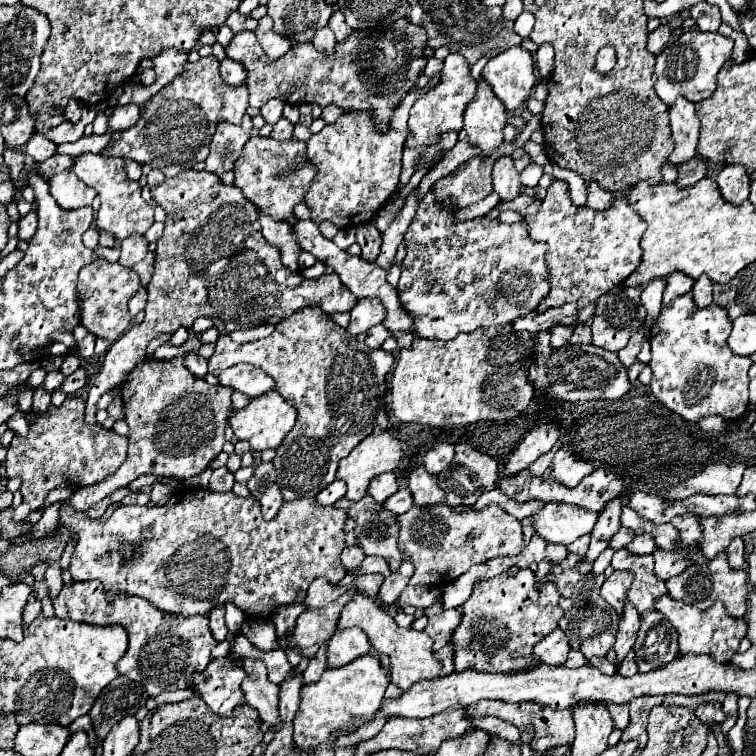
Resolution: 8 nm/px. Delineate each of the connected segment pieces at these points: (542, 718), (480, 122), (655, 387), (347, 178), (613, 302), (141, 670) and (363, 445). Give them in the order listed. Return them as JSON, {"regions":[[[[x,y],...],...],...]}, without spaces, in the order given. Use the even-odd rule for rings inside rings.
{"regions":[[[[478,701],[470,707],[466,707],[466,713],[470,717],[500,717],[512,725],[516,725],[520,731],[524,729],[534,729],[534,737],[530,741],[530,747],[534,751],[546,751],[550,747],[556,747],[556,745],[570,745],[574,741],[574,725],[572,725],[572,709],[564,709],[564,711],[558,711],[558,709],[548,709],[544,705],[536,705],[536,703],[530,703],[530,701],[524,701],[524,703],[504,703],[504,701]]],[[[480,79],[476,95],[466,105],[464,111],[464,131],[468,141],[482,151],[486,159],[502,141],[502,129],[506,125],[506,109],[492,93],[490,85]]],[[[692,293],[672,301],[672,305],[662,305],[660,317],[650,329],[650,389],[654,397],[686,421],[704,419],[710,415],[740,419],[748,409],[748,369],[752,359],[740,357],[728,349],[726,339],[730,331],[732,321],[728,311],[714,303],[700,309],[696,307]]],[[[412,91],[398,105],[388,133],[376,133],[372,115],[368,111],[358,111],[340,115],[336,123],[326,125],[320,133],[306,141],[306,153],[296,157],[288,169],[296,171],[308,163],[316,167],[316,177],[312,179],[312,185],[304,197],[306,205],[310,207],[310,219],[316,221],[316,225],[330,221],[342,229],[366,223],[396,193],[402,169],[402,149],[408,137],[408,113],[416,103],[416,97],[420,95]],[[320,149],[324,149],[322,155]]],[[[614,287],[598,299],[596,313],[592,317],[592,343],[596,347],[602,347],[606,351],[620,351],[622,347],[626,347],[632,333],[644,325],[646,309],[640,303],[640,293],[642,287]]],[[[72,581],[64,585],[54,599],[54,611],[56,617],[72,619],[78,623],[122,625],[128,633],[130,645],[126,655],[116,665],[118,673],[142,683],[150,697],[156,697],[162,691],[186,689],[192,681],[192,673],[206,669],[210,663],[210,651],[218,643],[212,637],[208,617],[180,617],[174,613],[164,613],[148,599],[126,593],[104,593],[104,589],[100,589],[100,581]]],[[[376,427],[364,441],[360,441],[352,453],[340,461],[340,467],[338,467],[338,473],[336,477],[346,481],[348,485],[348,491],[346,491],[346,499],[352,499],[352,501],[360,501],[364,495],[366,495],[366,489],[370,485],[370,481],[380,475],[380,473],[388,473],[388,471],[394,471],[396,465],[400,463],[402,459],[402,447],[400,447],[400,441],[396,437],[392,437],[388,431],[384,431],[382,427]]]]}

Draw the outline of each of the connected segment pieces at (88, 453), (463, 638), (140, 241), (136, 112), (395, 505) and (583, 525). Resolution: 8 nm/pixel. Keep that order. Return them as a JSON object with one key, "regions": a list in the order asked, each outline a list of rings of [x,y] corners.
{"regions":[[[[66,397],[60,407],[50,407],[46,413],[34,415],[30,409],[26,413],[28,419],[28,435],[14,437],[6,455],[6,471],[8,477],[20,477],[22,487],[20,493],[24,501],[30,505],[30,511],[38,511],[44,507],[46,495],[52,489],[70,489],[78,491],[82,487],[100,483],[126,459],[128,439],[116,435],[113,430],[105,429],[100,423],[86,425],[84,423],[84,399]]],[[[530,569],[514,575],[498,575],[476,581],[470,599],[460,607],[462,619],[448,643],[454,645],[454,671],[474,669],[482,673],[506,673],[534,663],[532,649],[558,627],[562,609],[554,583],[538,583]]],[[[130,235],[120,243],[120,247],[122,247],[122,253],[118,263],[124,267],[134,267],[148,253],[148,241],[144,235]]],[[[124,105],[124,107],[114,107],[114,115],[108,119],[108,133],[116,133],[116,131],[124,131],[132,125],[136,125],[136,121],[140,119],[140,109],[142,105]]],[[[400,489],[398,493],[394,493],[392,497],[388,497],[384,501],[384,509],[400,515],[400,513],[406,513],[408,509],[412,507],[412,493],[408,489]]],[[[548,503],[532,517],[536,535],[560,545],[570,545],[578,537],[590,533],[596,519],[598,513],[594,511],[562,503]]]]}

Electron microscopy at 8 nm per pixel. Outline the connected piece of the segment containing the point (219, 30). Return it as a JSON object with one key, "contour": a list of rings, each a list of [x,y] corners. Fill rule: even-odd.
{"contour":[[[216,25],[216,29],[212,29],[212,31],[214,31],[218,43],[224,45],[224,47],[226,47],[226,45],[232,41],[232,37],[234,37],[234,33],[232,33],[232,29],[228,29],[228,25]]]}

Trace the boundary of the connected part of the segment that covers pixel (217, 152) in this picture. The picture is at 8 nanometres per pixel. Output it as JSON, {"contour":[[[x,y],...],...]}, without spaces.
{"contour":[[[244,115],[242,123],[238,125],[220,123],[210,143],[210,153],[206,157],[206,171],[212,171],[216,175],[230,171],[236,159],[240,157],[244,143],[250,139],[250,131],[252,131],[250,115]]]}

